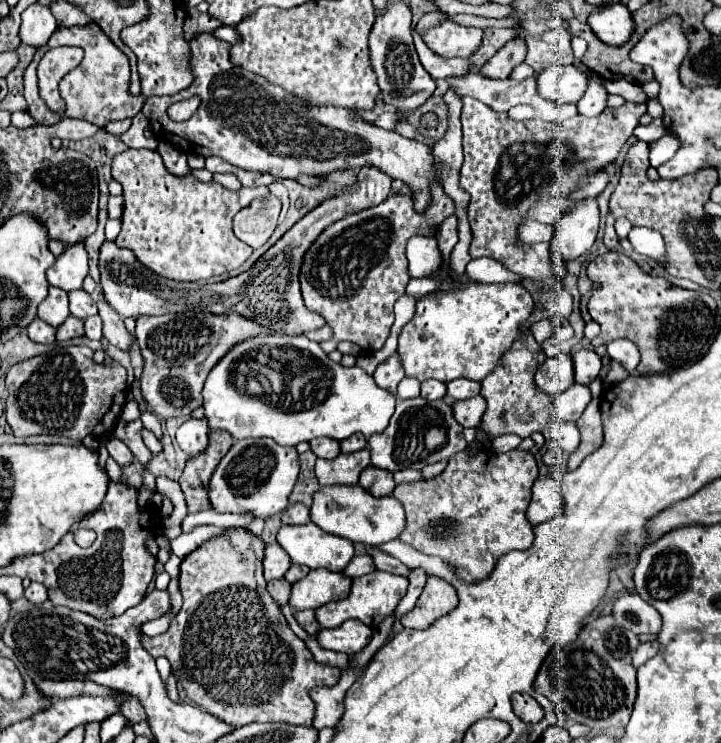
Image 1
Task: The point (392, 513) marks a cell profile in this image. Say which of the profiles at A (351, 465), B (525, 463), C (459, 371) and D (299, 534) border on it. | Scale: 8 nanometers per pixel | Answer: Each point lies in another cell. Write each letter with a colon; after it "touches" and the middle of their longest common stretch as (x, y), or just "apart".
A: touches (339, 484)
B: touches (404, 513)
C: apart
D: touches (333, 533)

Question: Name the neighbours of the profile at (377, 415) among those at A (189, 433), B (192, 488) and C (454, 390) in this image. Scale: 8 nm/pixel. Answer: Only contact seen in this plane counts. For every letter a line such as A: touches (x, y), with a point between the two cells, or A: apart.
A: touches (207, 423)
B: touches (223, 430)
C: apart

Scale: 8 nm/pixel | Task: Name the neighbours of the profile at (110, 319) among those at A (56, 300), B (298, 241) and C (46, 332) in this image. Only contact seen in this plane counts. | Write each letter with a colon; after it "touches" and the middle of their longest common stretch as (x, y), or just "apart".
A: apart
B: touches (110, 306)
C: apart

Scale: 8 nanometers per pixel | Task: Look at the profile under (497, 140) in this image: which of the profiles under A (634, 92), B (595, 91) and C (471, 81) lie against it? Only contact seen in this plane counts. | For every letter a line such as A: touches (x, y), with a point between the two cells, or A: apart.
A: touches (635, 101)
B: touches (593, 115)
C: touches (485, 103)

